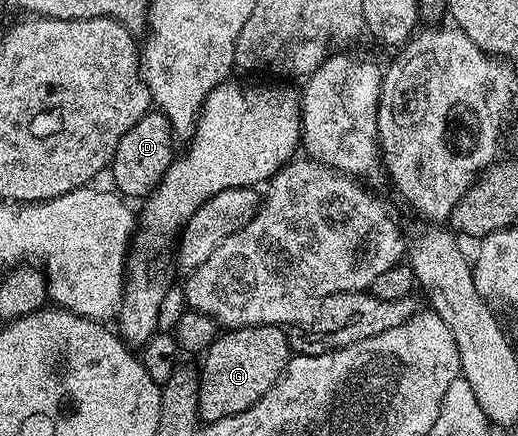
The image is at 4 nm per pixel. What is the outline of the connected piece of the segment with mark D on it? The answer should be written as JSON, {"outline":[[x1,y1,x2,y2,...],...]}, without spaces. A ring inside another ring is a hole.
{"outline":[[151,109,144,117,140,117,140,121,136,121,136,125,132,125,132,129,120,137,120,145,116,145,114,159,108,168,108,175,114,178,113,186,117,194,130,201,142,201,151,195,176,158,174,143,176,144,174,130,170,127,168,117,161,111]]}

